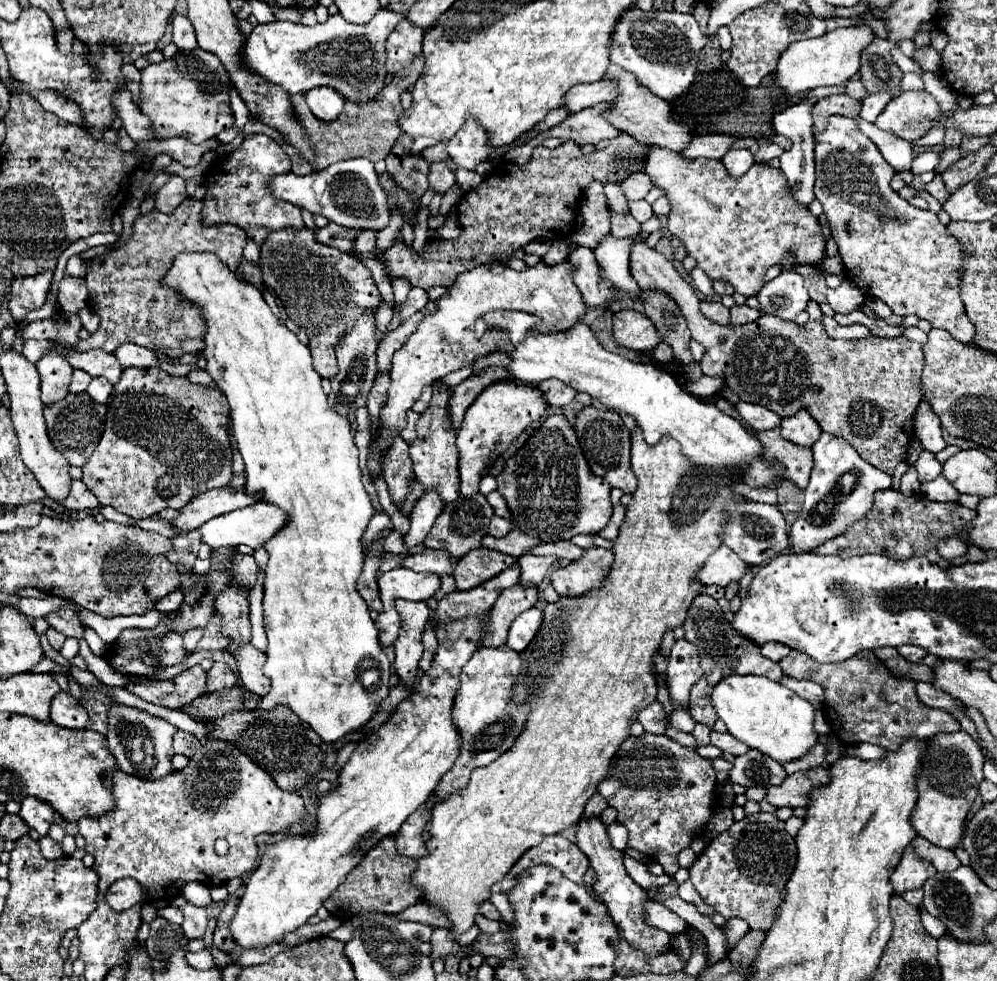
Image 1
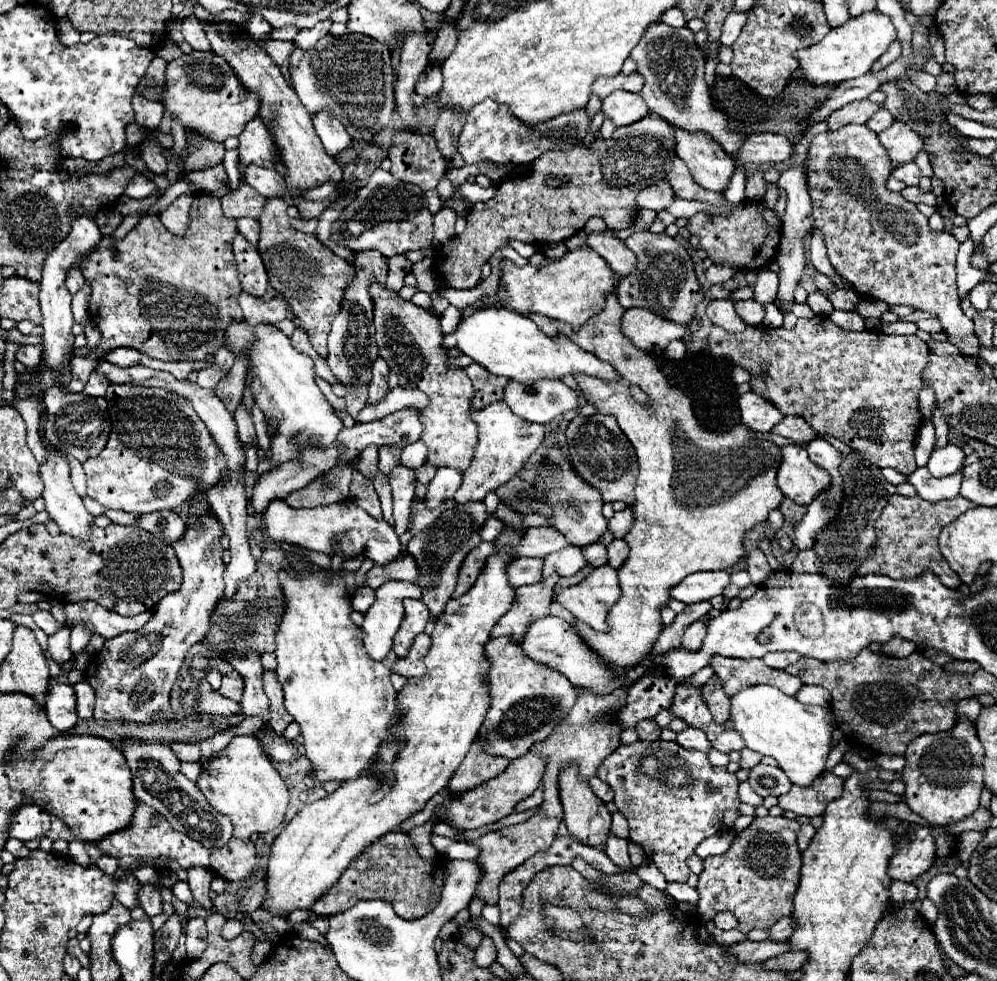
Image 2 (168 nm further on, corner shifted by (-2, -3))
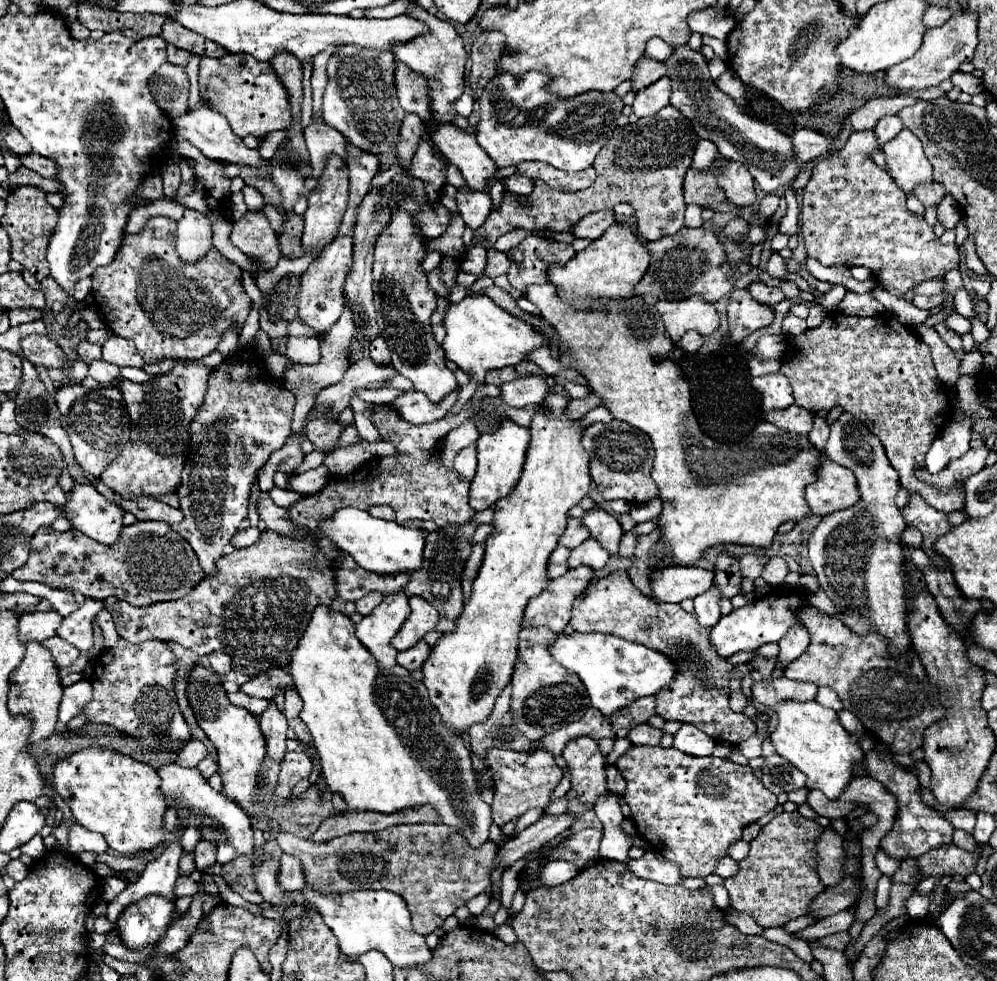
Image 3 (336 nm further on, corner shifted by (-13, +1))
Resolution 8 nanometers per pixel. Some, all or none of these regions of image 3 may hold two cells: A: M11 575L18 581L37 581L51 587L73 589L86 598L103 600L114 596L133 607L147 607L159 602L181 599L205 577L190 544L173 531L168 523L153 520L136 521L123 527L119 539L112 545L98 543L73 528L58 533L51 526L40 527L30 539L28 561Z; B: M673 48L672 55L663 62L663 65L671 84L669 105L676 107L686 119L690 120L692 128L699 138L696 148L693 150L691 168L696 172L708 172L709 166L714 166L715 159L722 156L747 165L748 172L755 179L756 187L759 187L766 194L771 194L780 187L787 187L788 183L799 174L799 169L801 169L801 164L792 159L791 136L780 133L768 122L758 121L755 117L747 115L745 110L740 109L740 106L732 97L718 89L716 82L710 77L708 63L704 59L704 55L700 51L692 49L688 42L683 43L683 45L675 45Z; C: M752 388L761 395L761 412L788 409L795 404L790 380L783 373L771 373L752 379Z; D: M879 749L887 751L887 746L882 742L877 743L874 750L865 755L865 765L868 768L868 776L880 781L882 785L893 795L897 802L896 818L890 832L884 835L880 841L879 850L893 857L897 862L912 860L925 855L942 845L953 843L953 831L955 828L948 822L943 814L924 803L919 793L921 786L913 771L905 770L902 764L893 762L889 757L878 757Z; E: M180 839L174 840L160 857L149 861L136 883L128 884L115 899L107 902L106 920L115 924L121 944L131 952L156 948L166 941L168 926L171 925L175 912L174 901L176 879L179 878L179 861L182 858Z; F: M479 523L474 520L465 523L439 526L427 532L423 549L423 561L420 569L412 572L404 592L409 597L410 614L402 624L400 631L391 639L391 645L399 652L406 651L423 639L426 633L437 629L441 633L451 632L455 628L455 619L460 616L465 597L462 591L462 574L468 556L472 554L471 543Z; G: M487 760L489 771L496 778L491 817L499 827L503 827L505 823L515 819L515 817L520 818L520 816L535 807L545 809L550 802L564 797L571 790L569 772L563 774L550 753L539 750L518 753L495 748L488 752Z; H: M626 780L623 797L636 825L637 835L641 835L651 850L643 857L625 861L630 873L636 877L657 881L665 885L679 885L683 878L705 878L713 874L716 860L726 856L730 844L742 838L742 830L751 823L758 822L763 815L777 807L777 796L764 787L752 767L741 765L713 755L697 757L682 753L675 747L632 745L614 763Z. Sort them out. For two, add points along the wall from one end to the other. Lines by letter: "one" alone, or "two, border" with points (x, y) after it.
A: one
B: two, border (699, 140), (702, 138), (709, 140), (715, 146), (719, 155)
C: one
D: one
E: two, border (173, 902), (159, 895), (145, 896), (132, 902), (117, 917), (115, 924)
F: two, border (409, 598), (412, 595), (420, 596), (437, 611), (440, 618), (434, 625), (435, 627)
G: two, border (563, 774), (550, 793), (549, 802)
H: two, border (650, 850), (655, 850), (674, 864), (683, 877)

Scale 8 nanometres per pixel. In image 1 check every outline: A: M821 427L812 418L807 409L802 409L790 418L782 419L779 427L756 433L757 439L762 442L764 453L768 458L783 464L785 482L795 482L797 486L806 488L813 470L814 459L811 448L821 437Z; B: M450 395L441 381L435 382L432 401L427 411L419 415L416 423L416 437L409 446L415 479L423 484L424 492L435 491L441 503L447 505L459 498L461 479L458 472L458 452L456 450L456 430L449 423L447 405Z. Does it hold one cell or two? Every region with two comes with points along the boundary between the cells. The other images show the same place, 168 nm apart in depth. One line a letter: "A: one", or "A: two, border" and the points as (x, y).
A: two, border (779, 427), (779, 432), (787, 440), (810, 448)
B: one

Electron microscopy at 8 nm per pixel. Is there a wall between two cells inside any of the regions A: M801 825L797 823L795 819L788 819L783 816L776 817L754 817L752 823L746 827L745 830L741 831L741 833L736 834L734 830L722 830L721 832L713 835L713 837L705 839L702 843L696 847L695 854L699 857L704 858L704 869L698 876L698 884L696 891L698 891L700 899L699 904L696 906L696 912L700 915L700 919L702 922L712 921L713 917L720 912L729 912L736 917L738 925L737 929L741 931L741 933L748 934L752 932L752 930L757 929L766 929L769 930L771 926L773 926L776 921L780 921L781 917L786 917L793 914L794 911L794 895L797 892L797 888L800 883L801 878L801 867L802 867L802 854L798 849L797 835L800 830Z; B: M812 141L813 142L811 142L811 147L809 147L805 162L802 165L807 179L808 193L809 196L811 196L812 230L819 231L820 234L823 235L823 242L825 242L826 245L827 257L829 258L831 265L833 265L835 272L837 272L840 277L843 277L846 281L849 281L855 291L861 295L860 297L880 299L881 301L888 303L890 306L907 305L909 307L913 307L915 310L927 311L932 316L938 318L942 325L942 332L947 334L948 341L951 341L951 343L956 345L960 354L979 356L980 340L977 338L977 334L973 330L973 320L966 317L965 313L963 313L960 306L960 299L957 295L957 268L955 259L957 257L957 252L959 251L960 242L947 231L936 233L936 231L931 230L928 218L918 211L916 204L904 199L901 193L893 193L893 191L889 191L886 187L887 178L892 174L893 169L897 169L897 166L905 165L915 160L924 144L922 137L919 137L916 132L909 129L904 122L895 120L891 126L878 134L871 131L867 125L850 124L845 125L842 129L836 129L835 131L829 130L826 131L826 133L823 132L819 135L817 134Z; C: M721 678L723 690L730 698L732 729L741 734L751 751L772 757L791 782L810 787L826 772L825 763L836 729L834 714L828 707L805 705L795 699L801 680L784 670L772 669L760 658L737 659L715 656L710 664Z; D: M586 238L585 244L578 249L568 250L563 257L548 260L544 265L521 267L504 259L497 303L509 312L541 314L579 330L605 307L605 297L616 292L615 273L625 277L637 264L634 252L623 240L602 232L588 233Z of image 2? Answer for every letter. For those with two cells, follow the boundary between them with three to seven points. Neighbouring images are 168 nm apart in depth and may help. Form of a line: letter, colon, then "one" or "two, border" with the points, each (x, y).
A: two, border (736, 834), (730, 846), (724, 852), (704, 858)
B: two, border (878, 134), (878, 141), (886, 152), (891, 170)
C: two, border (729, 697), (742, 688), (754, 684), (770, 684), (793, 697)
D: two, border (585, 244), (593, 248), (615, 272)

